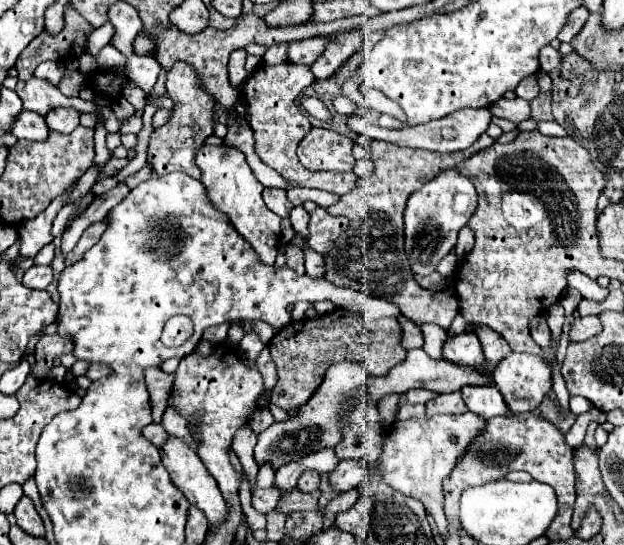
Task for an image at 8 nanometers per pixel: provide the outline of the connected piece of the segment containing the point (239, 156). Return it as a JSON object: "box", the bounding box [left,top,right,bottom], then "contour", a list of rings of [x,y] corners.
{"box":[197,145,281,263],"contour":[[[203,145],[197,151],[197,165],[203,171],[203,185],[209,191],[211,201],[217,205],[219,211],[223,211],[229,221],[235,225],[235,229],[251,243],[251,247],[259,253],[263,263],[275,261],[275,247],[281,241],[281,229],[279,229],[279,215],[275,215],[261,197],[263,185],[255,179],[253,171],[249,169],[245,155],[227,145]]]}

